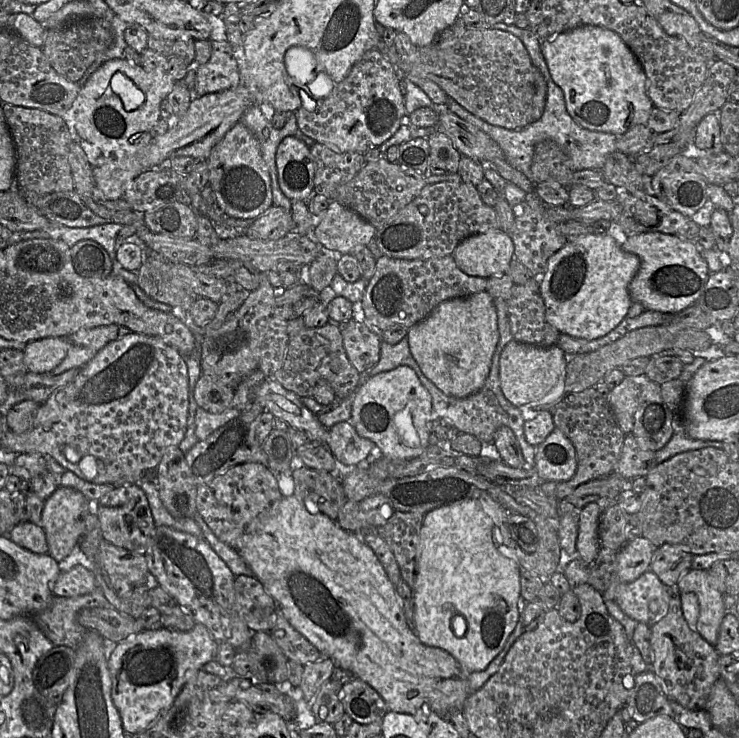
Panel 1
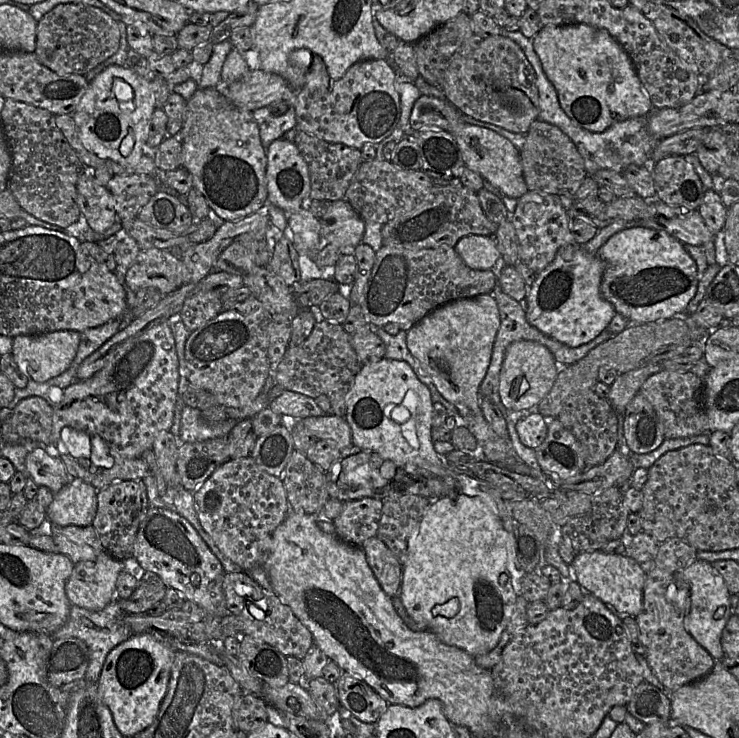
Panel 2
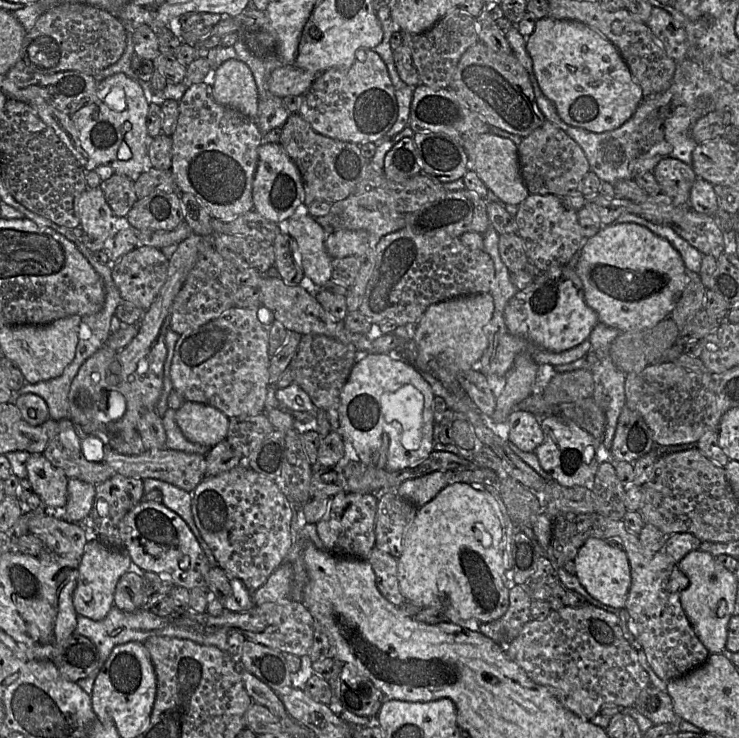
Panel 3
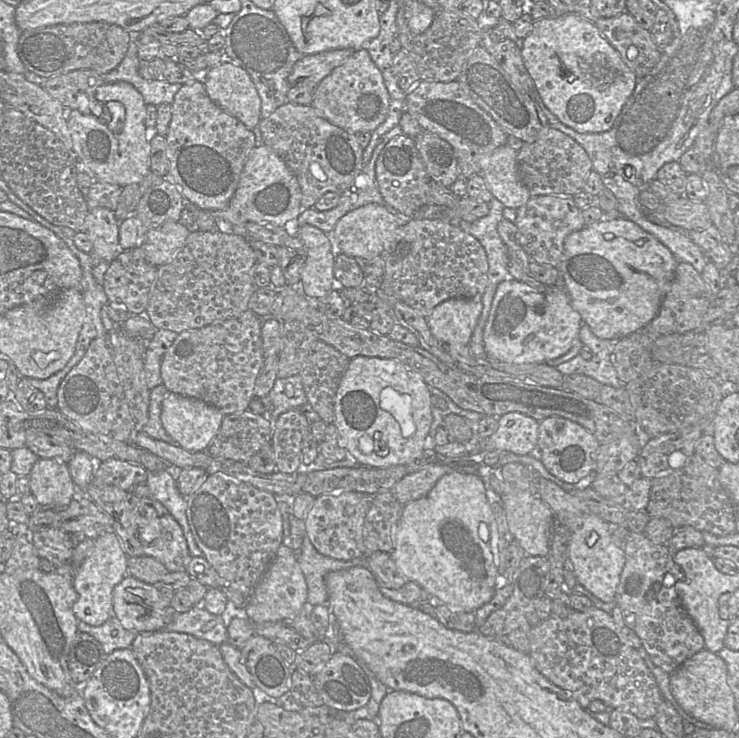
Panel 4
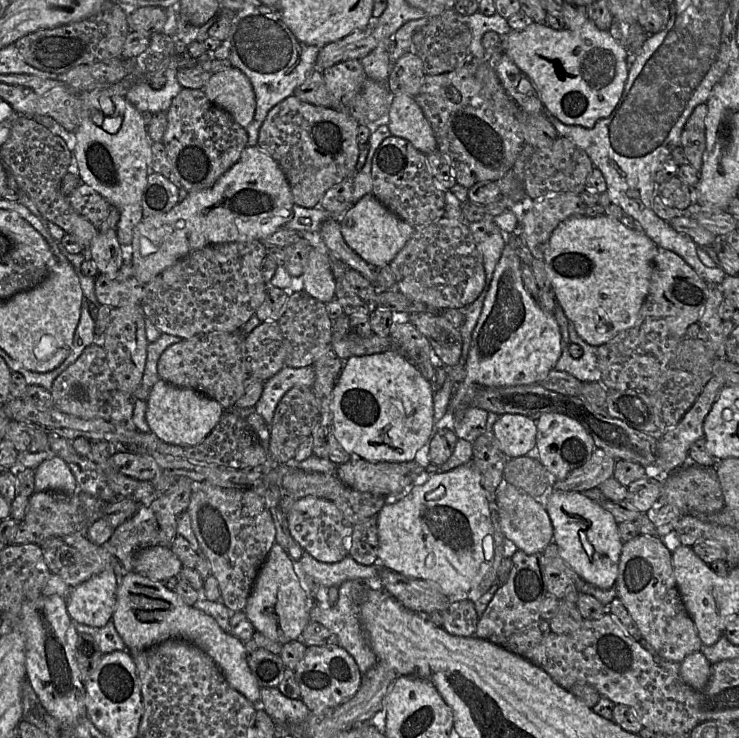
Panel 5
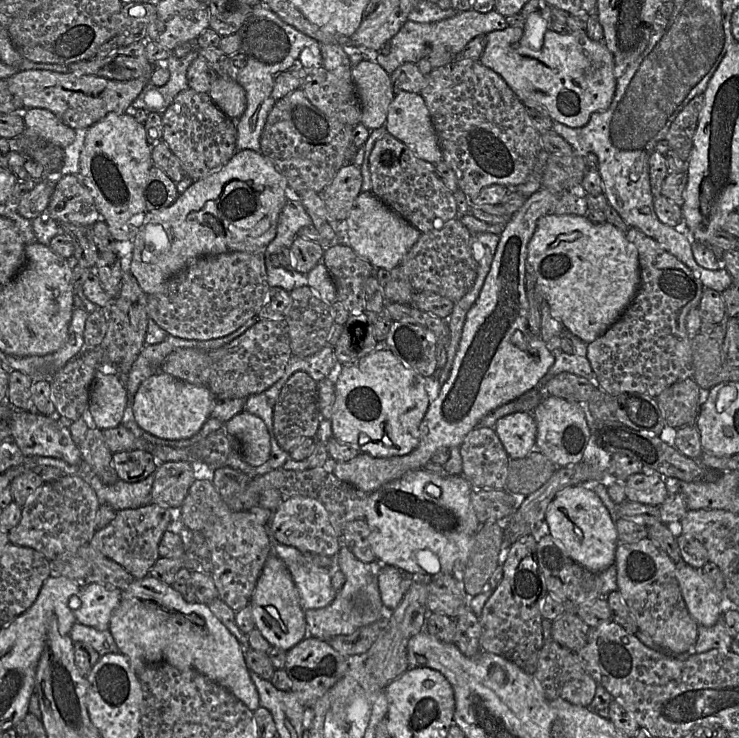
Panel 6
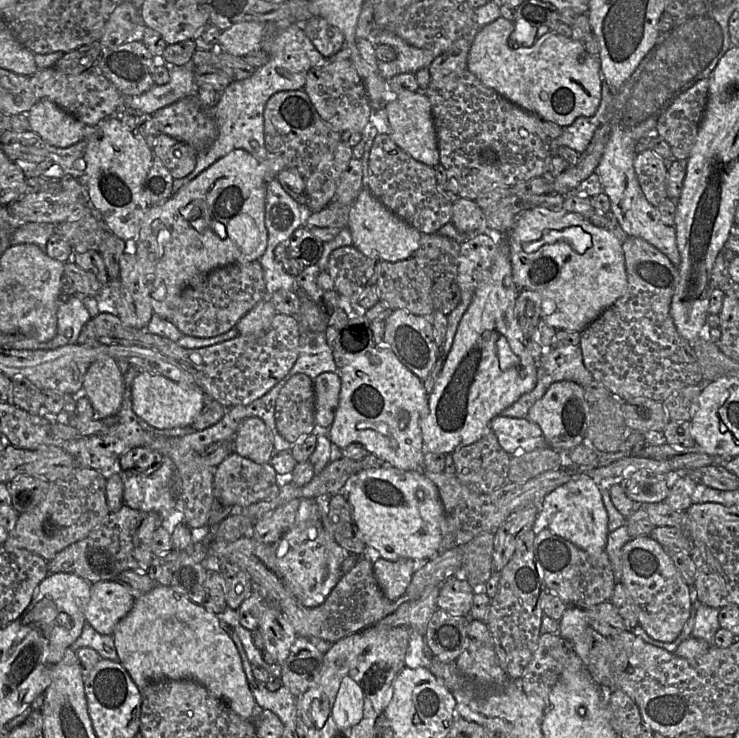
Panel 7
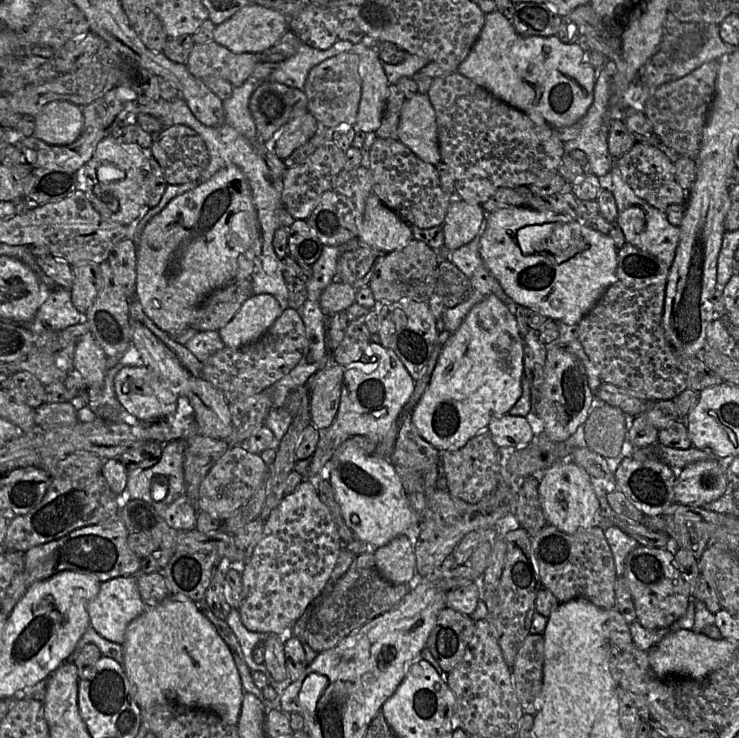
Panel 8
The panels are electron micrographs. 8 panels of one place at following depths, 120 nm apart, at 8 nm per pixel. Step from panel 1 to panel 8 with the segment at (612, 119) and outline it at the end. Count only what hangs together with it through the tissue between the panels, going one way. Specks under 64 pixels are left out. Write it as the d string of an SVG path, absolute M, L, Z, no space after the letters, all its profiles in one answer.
M498 11L485 14L480 35L457 72L494 97L526 114L538 125L551 127L571 126L588 112L594 97L596 70L586 58L578 43L563 43L555 36L523 36L516 32L511 22Z

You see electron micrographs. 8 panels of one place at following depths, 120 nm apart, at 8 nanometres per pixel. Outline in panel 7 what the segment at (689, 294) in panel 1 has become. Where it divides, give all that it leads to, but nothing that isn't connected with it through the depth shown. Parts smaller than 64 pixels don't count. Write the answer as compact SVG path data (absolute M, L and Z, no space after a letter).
M535 208L522 212L507 233L513 279L518 293L528 294L541 320L555 329L581 332L626 291L627 272L620 242L607 228L599 228L580 214Z

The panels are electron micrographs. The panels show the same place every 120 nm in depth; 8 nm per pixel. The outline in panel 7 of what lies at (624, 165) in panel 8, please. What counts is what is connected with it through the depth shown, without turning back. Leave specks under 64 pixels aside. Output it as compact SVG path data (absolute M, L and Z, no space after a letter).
M648 149L636 154L634 170L646 199L650 204L658 207L668 198L667 162Z

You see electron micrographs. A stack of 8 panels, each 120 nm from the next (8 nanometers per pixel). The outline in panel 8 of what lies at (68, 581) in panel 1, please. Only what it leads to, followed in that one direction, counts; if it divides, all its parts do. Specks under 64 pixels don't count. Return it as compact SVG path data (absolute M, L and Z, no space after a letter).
M137 575L120 576L102 582L98 594L87 604L90 626L105 639L121 645L125 641L129 623L146 608L138 590Z

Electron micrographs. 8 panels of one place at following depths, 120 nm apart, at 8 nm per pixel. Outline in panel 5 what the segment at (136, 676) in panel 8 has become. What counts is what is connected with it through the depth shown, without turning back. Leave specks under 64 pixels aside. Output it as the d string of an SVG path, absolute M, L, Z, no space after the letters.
M135 571L119 574L116 606L111 620L130 652L150 648L168 639L182 639L197 645L214 660L232 688L251 703L260 702L261 687L248 666L244 642L224 632L212 616L185 604L162 582Z

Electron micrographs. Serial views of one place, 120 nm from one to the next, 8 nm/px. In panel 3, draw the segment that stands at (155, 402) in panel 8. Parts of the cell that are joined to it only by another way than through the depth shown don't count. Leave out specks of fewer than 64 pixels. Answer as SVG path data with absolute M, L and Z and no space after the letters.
M185 400L176 410L175 420L187 439L210 447L225 440L228 432L229 418L203 403Z

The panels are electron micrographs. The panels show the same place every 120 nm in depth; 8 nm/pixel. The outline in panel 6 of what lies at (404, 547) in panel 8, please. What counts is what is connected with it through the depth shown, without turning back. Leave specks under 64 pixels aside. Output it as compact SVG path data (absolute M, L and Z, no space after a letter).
M382 565L378 575L378 586L382 603L389 611L401 602L404 593L411 585L411 575L404 576L396 567Z

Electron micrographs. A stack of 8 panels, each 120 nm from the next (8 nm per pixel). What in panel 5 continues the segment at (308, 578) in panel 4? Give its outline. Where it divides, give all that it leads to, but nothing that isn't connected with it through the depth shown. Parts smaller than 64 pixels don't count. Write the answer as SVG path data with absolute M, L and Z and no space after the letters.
M303 552L300 562L304 572L317 585L327 588L339 587L347 580L379 581L378 570L373 565L359 564L350 556L339 562L326 563L318 561L307 552Z

